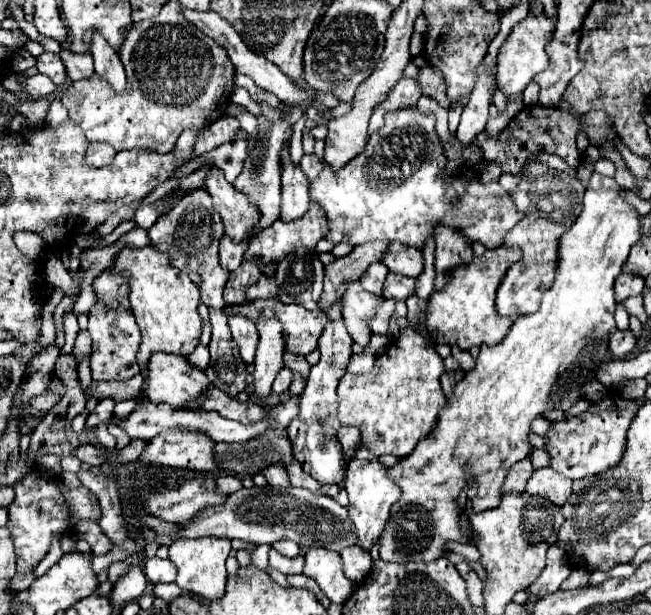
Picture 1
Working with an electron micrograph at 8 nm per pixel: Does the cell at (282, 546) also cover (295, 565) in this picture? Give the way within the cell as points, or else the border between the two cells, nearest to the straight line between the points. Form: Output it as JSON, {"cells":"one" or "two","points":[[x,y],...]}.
{"cells":"two","points":[[272,547],[275,550],[277,550],[277,552],[280,552],[281,554],[288,556],[289,558],[298,556],[300,553],[303,553]]}

